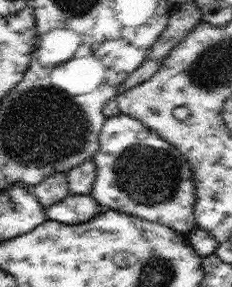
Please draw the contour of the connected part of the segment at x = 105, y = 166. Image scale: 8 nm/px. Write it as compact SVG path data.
M121 113L106 118L100 131L99 149L92 160L96 165L96 176L90 196L94 197L104 210L114 209L128 213L127 215L140 217L145 221L155 221L160 225L167 225L167 228L173 228L187 239L189 239L190 231L199 229L194 216L196 204L194 171L188 164L187 158L138 119Z

